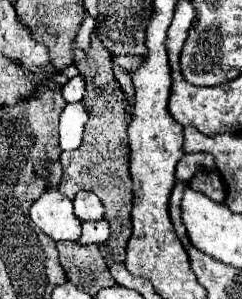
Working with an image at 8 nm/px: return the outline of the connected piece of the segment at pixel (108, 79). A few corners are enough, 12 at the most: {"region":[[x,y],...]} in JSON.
{"region":[[98,34],[74,42],[84,140],[62,152],[60,192],[96,192],[124,262],[132,234],[130,100]]}

